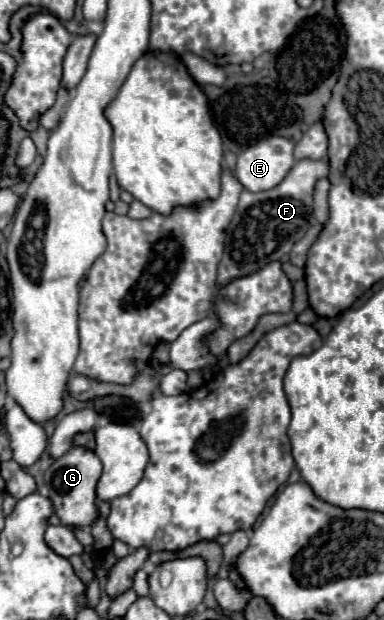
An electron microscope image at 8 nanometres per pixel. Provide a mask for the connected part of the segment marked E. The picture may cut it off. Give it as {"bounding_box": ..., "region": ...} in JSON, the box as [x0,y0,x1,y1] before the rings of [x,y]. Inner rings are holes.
{"bounding_box":[224,135,294,191],"region":[[[270,135],[260,139],[258,143],[244,147],[240,153],[231,153],[229,150],[224,151],[224,164],[227,168],[232,169],[238,181],[248,189],[248,191],[266,191],[272,189],[286,177],[286,173],[294,165],[294,143],[286,137]]]}

